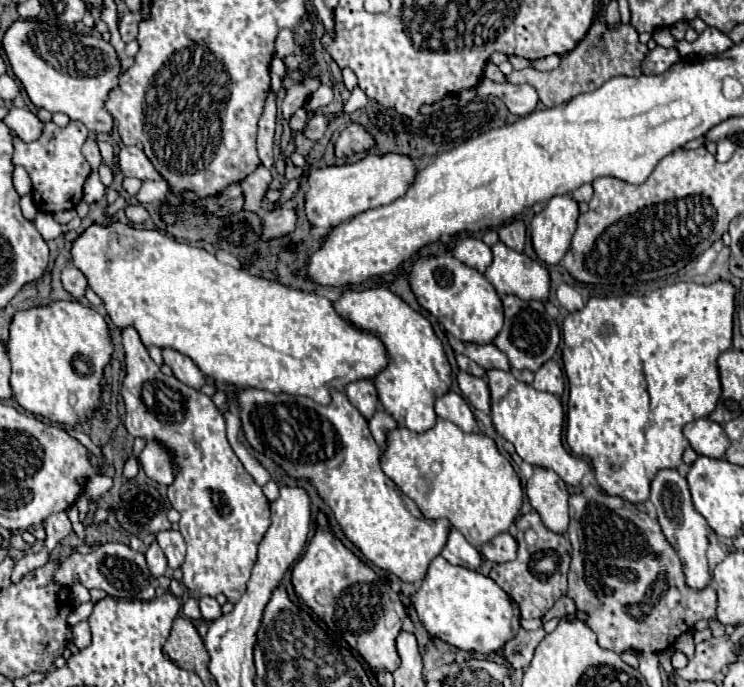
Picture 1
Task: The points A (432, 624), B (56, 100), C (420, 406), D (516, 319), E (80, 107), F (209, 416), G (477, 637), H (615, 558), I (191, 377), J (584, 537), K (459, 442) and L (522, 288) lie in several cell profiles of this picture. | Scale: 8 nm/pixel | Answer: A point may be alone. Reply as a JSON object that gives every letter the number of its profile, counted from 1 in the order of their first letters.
{"A":1,"B":2,"C":3,"D":4,"E":2,"F":5,"G":1,"H":6,"I":7,"J":6,"K":8,"L":9}

